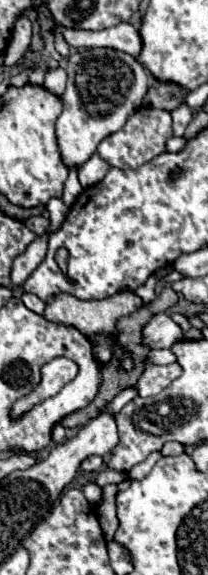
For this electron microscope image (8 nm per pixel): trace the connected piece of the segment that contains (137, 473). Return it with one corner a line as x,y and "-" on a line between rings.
155,451
155,453
151,453
143,463
139,463
139,465
135,465
131,471
129,471
129,477
131,479
143,479
149,471
151,471
151,467
157,463
161,459
161,453
159,451

